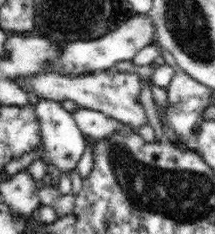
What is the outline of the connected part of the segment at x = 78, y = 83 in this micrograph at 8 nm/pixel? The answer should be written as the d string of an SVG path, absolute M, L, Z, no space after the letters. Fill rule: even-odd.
M115 68L98 71L96 74L68 77L57 73L38 74L38 76L24 77L29 81L34 94L40 99L73 100L78 106L90 110L103 112L116 120L121 120L133 128L142 128L148 124L144 106L140 103L140 76L134 72L118 72Z

